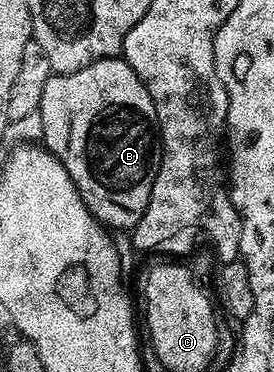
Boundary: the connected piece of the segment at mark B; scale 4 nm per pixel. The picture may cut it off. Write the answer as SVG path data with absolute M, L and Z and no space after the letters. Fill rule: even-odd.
M121 56L101 58L71 74L51 73L48 84L44 84L40 111L43 118L41 141L45 149L62 159L84 204L111 231L133 231L134 226L140 224L140 216L144 216L144 208L148 208L152 184L156 184L156 172L162 163L162 139L158 132L156 108L140 76L136 76L136 72ZM102 114L106 117L106 131L102 134L101 142L98 129L102 126Z

